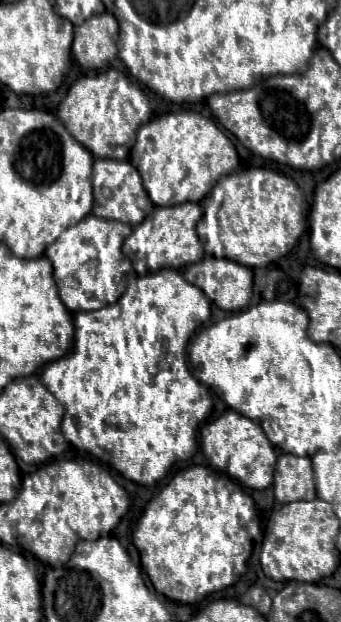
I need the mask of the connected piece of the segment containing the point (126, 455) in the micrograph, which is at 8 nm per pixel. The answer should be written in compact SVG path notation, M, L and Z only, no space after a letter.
M164 268L160 272L134 276L132 282L128 284L126 292L120 296L120 300L116 304L104 306L100 310L94 310L94 312L78 312L74 316L74 344L72 344L72 350L66 356L62 356L54 362L48 362L42 370L44 386L56 396L56 400L66 410L64 420L62 420L64 438L72 446L76 446L78 450L90 452L100 461L112 464L120 474L124 474L126 478L130 478L130 480L134 480L142 486L150 486L150 484L158 482L170 470L176 460L192 458L194 452L196 452L196 444L198 444L198 426L207 420L213 405L211 394L208 394L208 390L204 386L200 386L200 382L196 382L192 378L192 374L186 366L186 349L198 326L204 320L208 320L208 316L210 316L210 300L204 296L204 292L200 292L200 288L196 288L194 284L188 284L184 280L184 276L178 270L172 270L172 268Z

